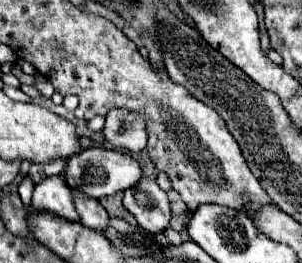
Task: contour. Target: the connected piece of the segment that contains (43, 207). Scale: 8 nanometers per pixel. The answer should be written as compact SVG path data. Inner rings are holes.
M48 176L40 184L36 184L30 208L34 212L50 212L68 222L78 222L72 190L60 176Z

